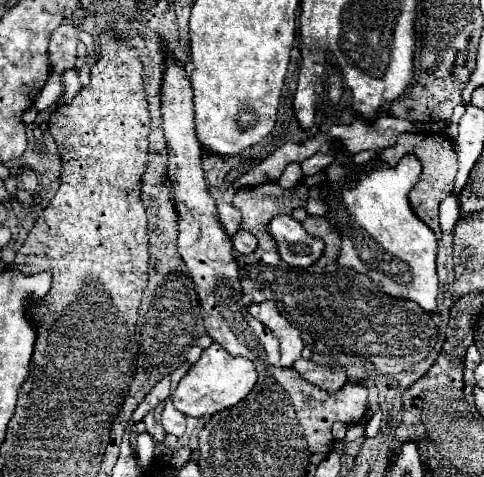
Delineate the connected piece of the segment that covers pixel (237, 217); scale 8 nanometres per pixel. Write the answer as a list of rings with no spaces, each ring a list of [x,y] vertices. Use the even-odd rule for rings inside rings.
[[[218,202],[218,220],[222,224],[222,228],[226,230],[228,236],[234,236],[240,228],[240,220],[242,220],[242,214],[239,210],[236,210],[232,204],[226,204],[226,202]]]

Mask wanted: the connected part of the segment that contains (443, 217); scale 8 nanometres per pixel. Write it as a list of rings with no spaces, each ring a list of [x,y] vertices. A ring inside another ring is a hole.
[[[454,196],[444,198],[444,202],[440,204],[440,228],[442,228],[442,234],[444,234],[444,236],[454,230],[458,218],[460,218],[458,198],[454,198]]]

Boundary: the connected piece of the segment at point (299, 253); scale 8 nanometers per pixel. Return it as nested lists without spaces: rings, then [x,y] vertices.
[[[288,214],[272,218],[268,228],[270,236],[276,240],[280,258],[290,266],[306,268],[314,264],[324,250],[324,242],[320,238],[310,236],[302,228],[302,224]]]

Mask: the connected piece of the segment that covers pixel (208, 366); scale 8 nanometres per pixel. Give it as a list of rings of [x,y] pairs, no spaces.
[[[214,342],[202,352],[198,362],[194,362],[186,372],[186,376],[180,380],[178,388],[172,394],[174,406],[186,416],[194,416],[194,418],[212,416],[224,408],[238,404],[252,390],[252,386],[256,384],[256,378],[258,378],[258,372],[250,360],[240,356],[234,358]]]

